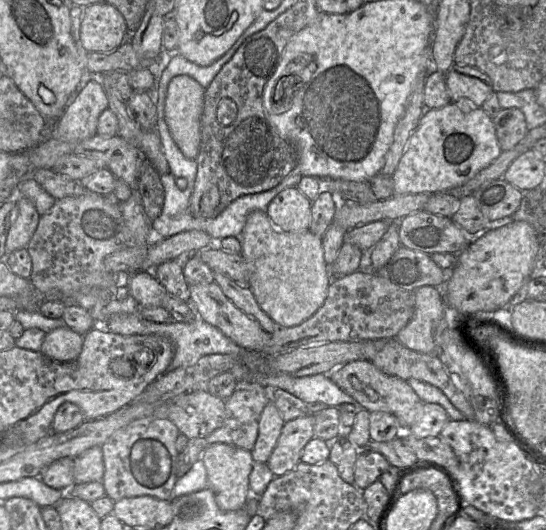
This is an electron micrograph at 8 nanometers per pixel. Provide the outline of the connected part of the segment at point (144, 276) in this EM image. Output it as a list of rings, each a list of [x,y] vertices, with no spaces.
[[[152,271],[131,273],[128,279],[129,294],[140,307],[158,307],[167,293]]]

